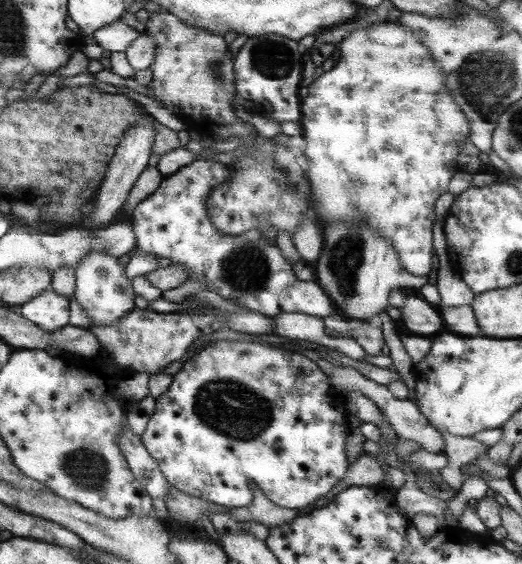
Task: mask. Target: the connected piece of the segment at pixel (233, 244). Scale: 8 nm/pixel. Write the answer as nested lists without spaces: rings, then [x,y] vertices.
[[[199,159],[181,167],[176,173],[162,176],[157,189],[140,201],[131,214],[130,226],[135,238],[135,247],[143,253],[152,253],[170,265],[182,265],[187,281],[199,281],[207,291],[219,295],[247,312],[259,312],[270,318],[280,313],[302,313],[313,317],[339,316],[338,307],[316,281],[299,281],[292,270],[292,263],[282,254],[276,244],[264,238],[256,229],[230,236],[215,229],[206,210],[210,191],[230,176],[226,165]]]

